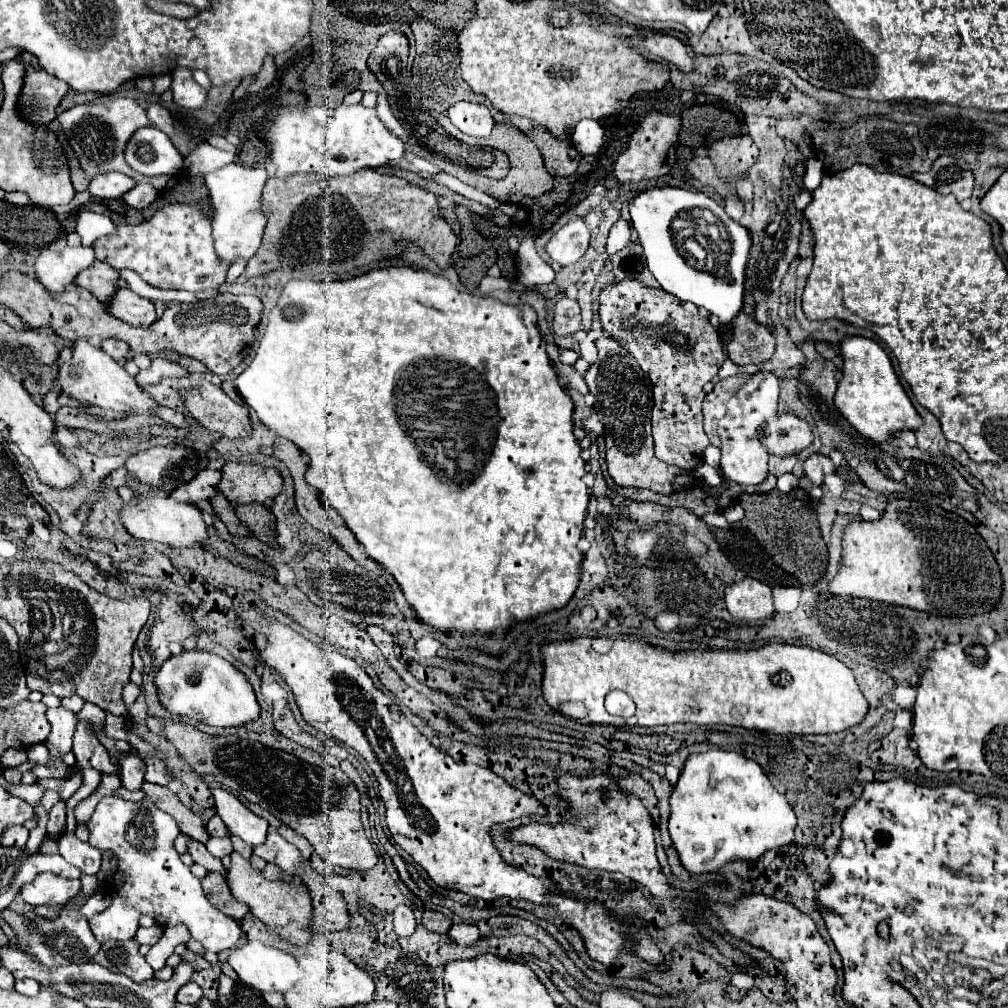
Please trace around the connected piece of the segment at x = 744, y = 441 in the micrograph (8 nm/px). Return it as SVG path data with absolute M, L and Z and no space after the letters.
M755 373L747 385L743 385L729 401L729 413L719 423L719 437L721 437L721 471L727 479L739 485L759 485L767 477L767 461L769 453L761 447L761 437L757 429L771 417L777 415L777 401L779 401L779 379L769 373Z

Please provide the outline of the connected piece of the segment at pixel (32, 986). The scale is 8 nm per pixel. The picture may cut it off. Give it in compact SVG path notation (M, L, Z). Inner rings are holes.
M19 979L19 981L15 983L15 989L17 989L19 993L25 993L25 995L35 995L35 993L39 991L39 983L33 981L33 979Z

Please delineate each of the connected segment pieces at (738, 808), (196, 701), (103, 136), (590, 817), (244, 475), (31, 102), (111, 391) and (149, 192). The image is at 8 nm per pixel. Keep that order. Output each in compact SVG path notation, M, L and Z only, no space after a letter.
M707 751L691 755L685 761L683 773L671 793L671 815L669 815L669 835L673 847L679 853L681 865L691 873L691 867L727 865L731 861L757 861L765 851L789 845L793 841L793 831L797 817L787 803L787 799L771 785L763 769L745 755L733 751Z
M183 651L165 661L155 677L161 705L181 717L203 721L215 727L239 727L259 717L259 703L251 683L229 661L207 651Z
M119 97L109 103L97 103L97 105L77 105L57 115L57 121L61 131L67 135L73 153L79 159L79 167L87 177L95 177L107 171L119 171L137 181L139 175L123 159L123 147L139 127L149 126L147 113L141 105L137 105L133 99L127 97Z
M591 771L587 779L579 779L575 775L559 775L561 795L571 801L571 813L577 815L575 825L543 825L543 823L527 823L511 829L513 843L529 843L545 851L549 857L567 861L573 865L581 865L587 869L605 869L619 871L625 877L647 885L649 891L665 899L675 895L685 895L683 891L671 889L661 873L655 841L653 841L653 823L649 811L641 805L635 795L623 795L615 781L605 771Z
M227 463L223 467L223 479L217 489L231 503L267 503L275 499L283 489L283 477L277 469L265 469L261 465Z
M21 53L17 61L21 61L25 67L23 89L17 101L19 117L29 121L31 125L51 123L57 115L55 113L57 105L69 91L69 85L45 73L31 53Z
M79 339L79 341L73 343L71 359L67 361L67 365L61 365L57 385L61 387L61 393L75 399L81 407L95 405L95 407L101 407L101 409L125 411L127 413L125 417L109 421L109 429L115 431L115 433L125 433L125 431L131 431L131 429L153 427L153 425L171 427L169 423L165 423L161 417L155 415L155 409L159 407L157 401L147 391L143 391L135 383L135 379L129 373L125 373L125 369L121 365L117 365L117 361L113 357L109 357L103 349L93 347L87 339Z
M137 183L137 187L133 187L131 191L127 191L123 195L123 201L129 205L129 207L135 207L135 209L145 209L147 205L151 205L157 197L157 191L149 185L149 183Z

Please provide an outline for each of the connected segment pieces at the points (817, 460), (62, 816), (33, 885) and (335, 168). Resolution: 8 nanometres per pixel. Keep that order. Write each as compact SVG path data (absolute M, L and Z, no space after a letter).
M811 455L805 461L805 475L813 485L821 485L825 475L833 475L835 473L835 465L831 463L829 457L823 455Z
M59 801L49 812L47 832L49 836L59 835L66 826L66 804Z
M39 873L35 881L23 885L21 897L29 905L57 905L67 903L81 889L79 879L65 879L55 873Z
M339 105L337 109L329 107L309 107L303 111L297 109L279 109L273 125L263 131L263 137L271 149L271 161L277 165L277 177L289 177L295 173L321 173L321 175L353 175L363 167L381 167L393 159L401 159L405 145L387 131L379 121L375 109L359 105Z

